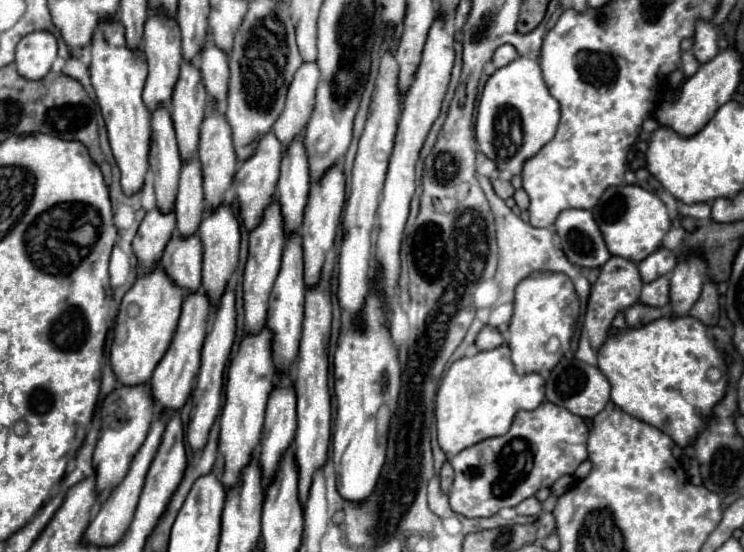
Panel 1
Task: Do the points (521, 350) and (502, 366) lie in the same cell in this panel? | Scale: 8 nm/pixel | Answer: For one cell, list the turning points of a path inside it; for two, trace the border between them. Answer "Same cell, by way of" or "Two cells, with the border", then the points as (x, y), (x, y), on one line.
Two cells, with the border (508, 346), (510, 347), (510, 350), (512, 352), (512, 362), (514, 362), (514, 366), (518, 374), (529, 374), (532, 372), (539, 372), (546, 375)

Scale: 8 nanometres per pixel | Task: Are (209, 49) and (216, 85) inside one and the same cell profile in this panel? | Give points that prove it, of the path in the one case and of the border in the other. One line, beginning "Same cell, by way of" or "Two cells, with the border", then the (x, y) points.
Same cell, by way of (207, 67)

